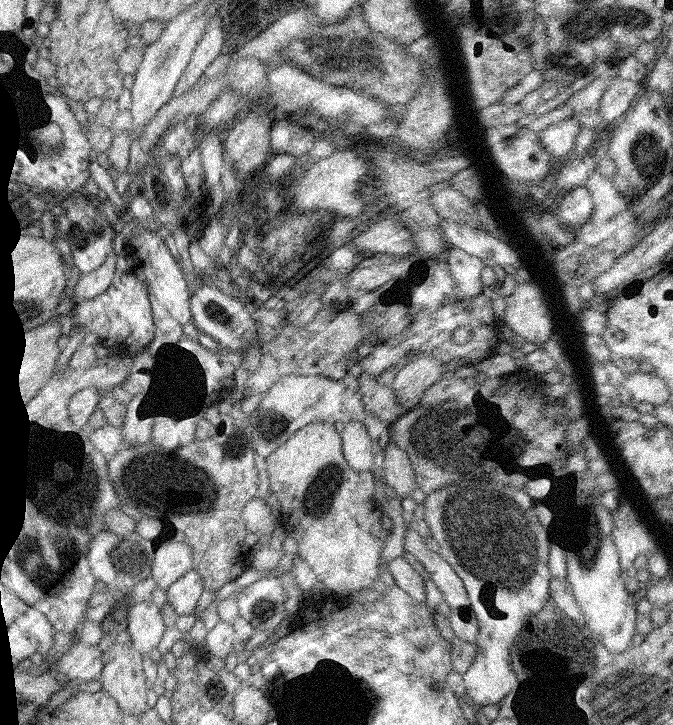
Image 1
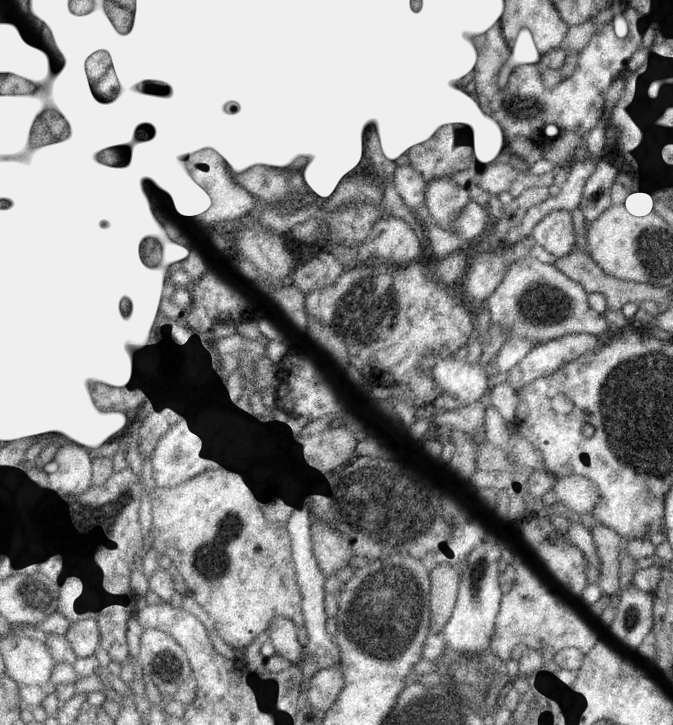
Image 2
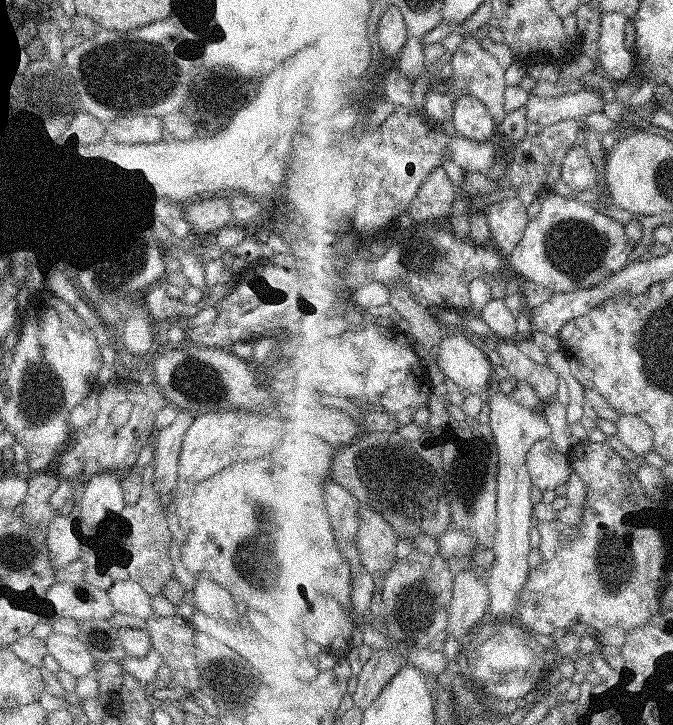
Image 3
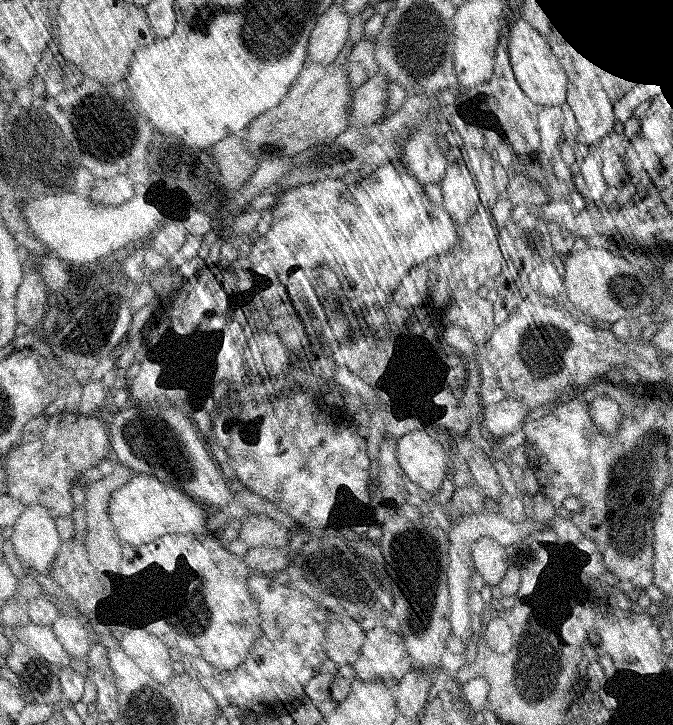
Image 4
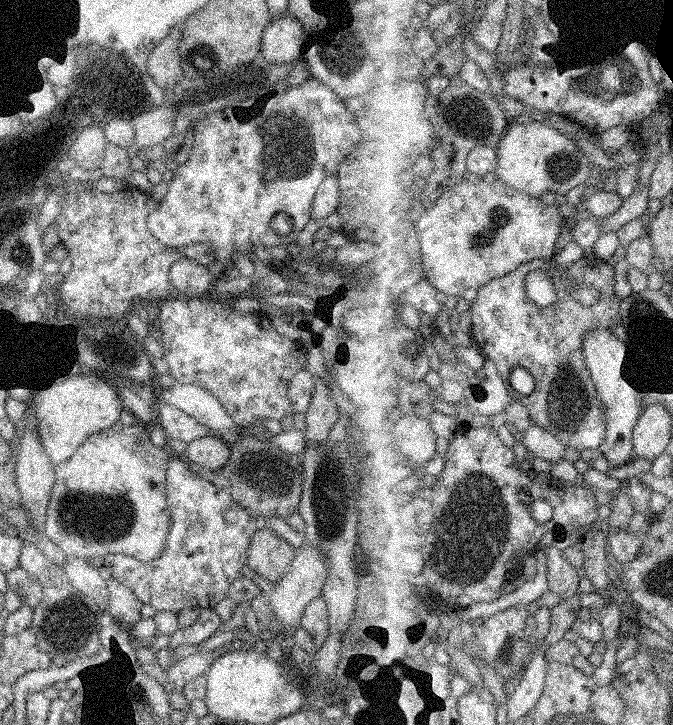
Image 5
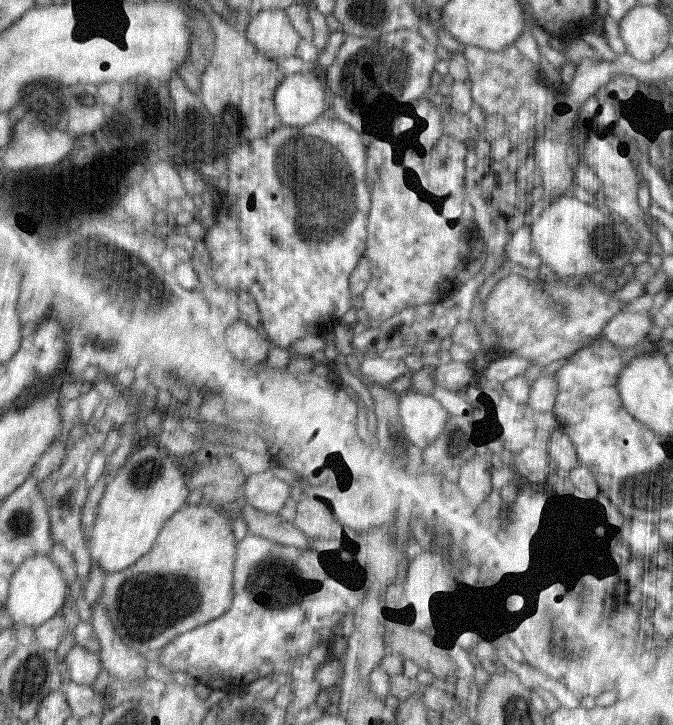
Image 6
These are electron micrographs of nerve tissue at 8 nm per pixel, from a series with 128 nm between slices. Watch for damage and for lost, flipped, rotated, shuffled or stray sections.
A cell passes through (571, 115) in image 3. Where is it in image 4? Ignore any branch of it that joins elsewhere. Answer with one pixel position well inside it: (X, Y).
(671, 215)

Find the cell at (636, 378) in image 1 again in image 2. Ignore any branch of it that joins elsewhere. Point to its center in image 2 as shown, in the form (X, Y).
(580, 496)

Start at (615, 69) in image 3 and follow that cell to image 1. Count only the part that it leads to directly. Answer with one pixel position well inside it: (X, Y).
(601, 17)

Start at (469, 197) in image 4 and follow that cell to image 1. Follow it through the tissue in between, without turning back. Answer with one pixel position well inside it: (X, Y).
(518, 154)

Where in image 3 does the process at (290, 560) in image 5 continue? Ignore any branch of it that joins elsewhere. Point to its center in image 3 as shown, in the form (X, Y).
(378, 545)

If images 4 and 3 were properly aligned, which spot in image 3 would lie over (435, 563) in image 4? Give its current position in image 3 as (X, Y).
(486, 473)

